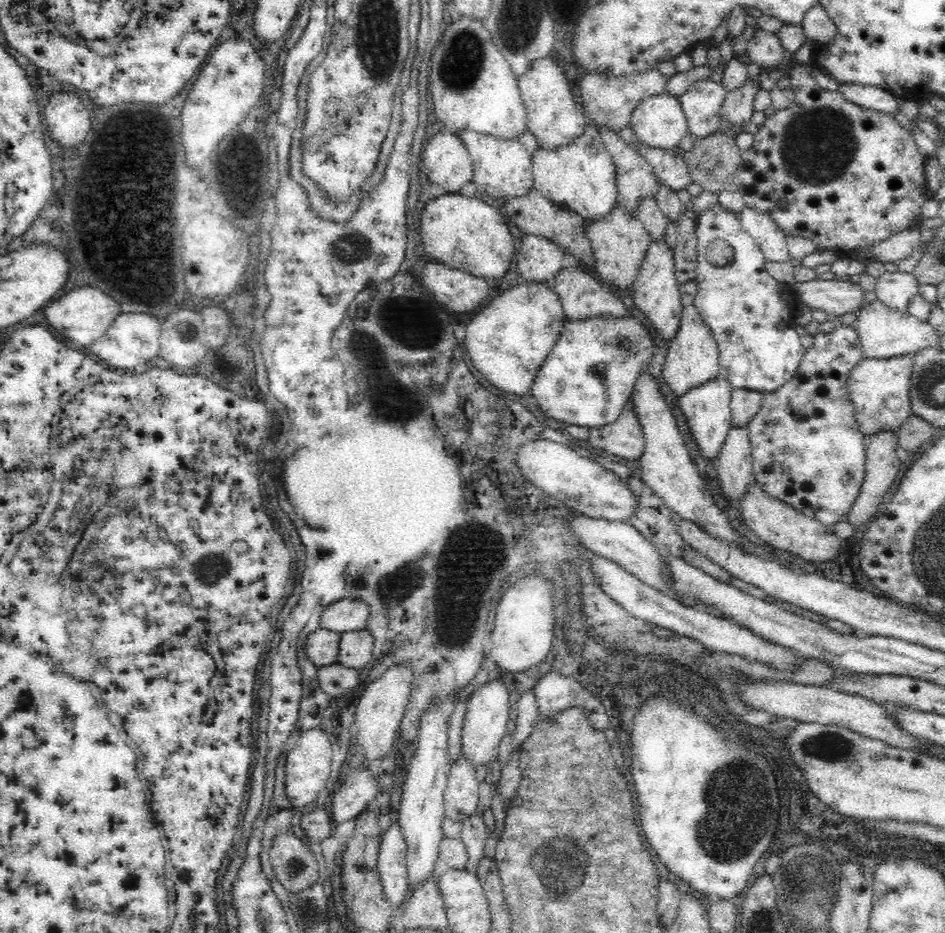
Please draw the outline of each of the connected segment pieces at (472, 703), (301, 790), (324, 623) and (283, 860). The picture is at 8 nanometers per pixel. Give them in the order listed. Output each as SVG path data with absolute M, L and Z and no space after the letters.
M500 678L492 680L468 697L469 703L462 728L461 752L474 767L478 764L489 766L492 759L498 756L498 746L502 742L502 737L507 733L506 726L512 712L508 691L511 686L502 683L504 682Z
M316 726L300 733L298 742L288 752L285 766L285 796L289 798L289 804L293 808L306 808L306 805L314 804L318 792L326 786L331 775L332 755L329 736L321 727Z
M340 598L337 602L330 602L322 610L321 628L333 632L348 632L367 628L369 607L359 598Z
M288 828L286 832L282 832L275 836L269 859L274 869L276 879L284 885L284 888L288 890L290 894L298 894L298 892L302 892L316 884L316 882L321 881L318 875L316 857L314 857L312 851L305 845L304 840L298 838L298 836L293 833L292 828Z

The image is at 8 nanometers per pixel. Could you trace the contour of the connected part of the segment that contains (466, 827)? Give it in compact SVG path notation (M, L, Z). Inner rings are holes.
M474 812L472 816L468 816L461 821L460 839L465 844L468 852L468 863L464 870L477 873L489 834L490 830L486 827L482 814Z

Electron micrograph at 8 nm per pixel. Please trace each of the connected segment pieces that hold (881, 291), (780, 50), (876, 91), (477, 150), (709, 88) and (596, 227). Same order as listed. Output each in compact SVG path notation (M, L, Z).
M886 271L877 278L877 299L892 310L906 310L908 300L919 293L919 282L912 272Z
M755 28L754 37L748 40L747 55L752 63L759 64L762 69L776 66L788 58L788 52L776 33Z
M842 83L839 91L846 100L878 112L889 112L895 114L898 110L899 97L887 89L869 84Z
M466 129L464 134L457 132L463 140L472 159L472 183L478 190L488 192L496 200L504 198L520 197L520 194L527 194L534 185L531 156L528 155L518 137L502 139Z
M711 77L692 83L692 86L679 96L681 110L687 118L692 137L704 138L709 134L721 132L719 110L727 92L718 77Z
M616 200L610 214L606 214L604 218L584 220L584 235L590 241L596 257L596 275L610 286L616 286L618 290L632 288L634 278L640 269L640 262L644 254L647 254L648 242L651 240L636 212L623 210Z

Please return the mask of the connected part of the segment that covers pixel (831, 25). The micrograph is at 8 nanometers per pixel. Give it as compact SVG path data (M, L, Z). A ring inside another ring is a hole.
M820 3L806 12L801 25L813 45L830 45L836 40L837 27Z

